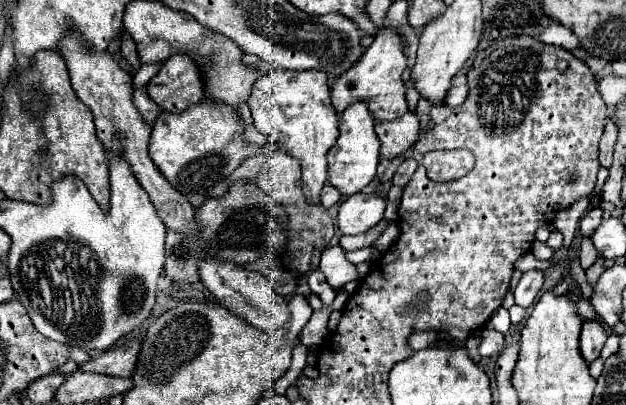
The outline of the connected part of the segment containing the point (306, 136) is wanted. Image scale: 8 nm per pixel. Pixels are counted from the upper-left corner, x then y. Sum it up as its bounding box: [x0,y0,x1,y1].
[248,68,338,206]

